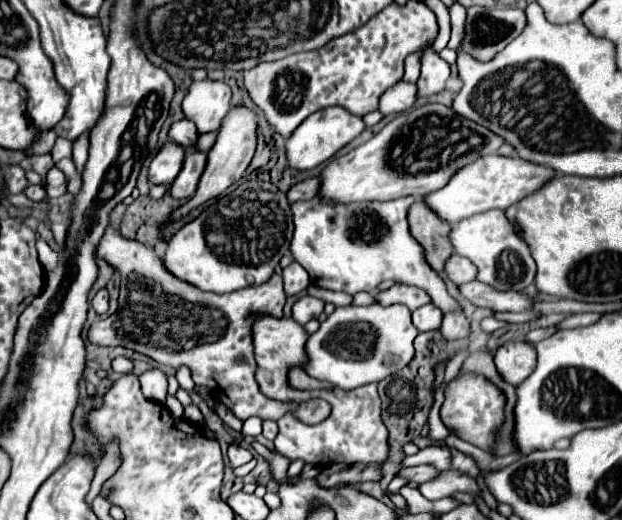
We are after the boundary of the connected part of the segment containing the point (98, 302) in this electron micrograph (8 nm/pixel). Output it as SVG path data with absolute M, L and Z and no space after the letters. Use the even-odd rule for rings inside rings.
M103 289L103 291L97 291L97 295L95 295L95 297L93 297L93 301L91 301L93 309L95 309L97 313L105 313L105 311L107 311L107 307L109 307L107 299L109 299L109 295L107 295L107 289Z

